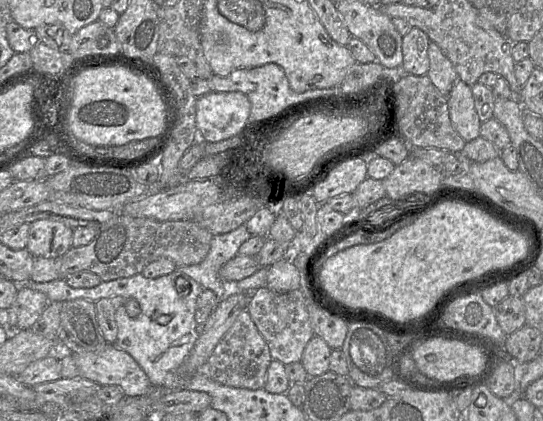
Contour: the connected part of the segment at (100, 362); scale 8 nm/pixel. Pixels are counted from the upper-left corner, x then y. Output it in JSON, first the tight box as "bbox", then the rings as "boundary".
{"bbox":[72,343,154,397],"boundary":[[[107,343],[100,351],[72,355],[80,377],[100,386],[117,386],[126,397],[142,396],[154,388],[134,358],[114,344]]]}

